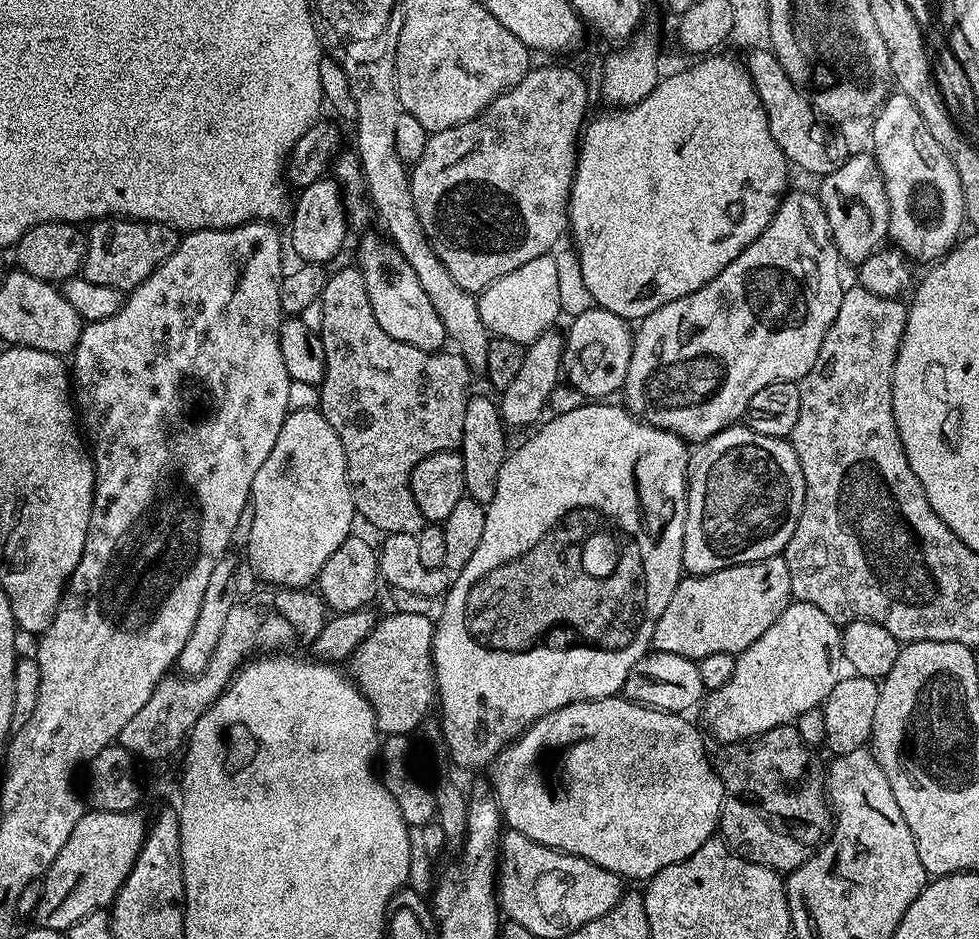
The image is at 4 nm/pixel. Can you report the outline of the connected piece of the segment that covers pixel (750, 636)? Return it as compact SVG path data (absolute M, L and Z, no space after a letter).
M783 555L730 566L705 576L685 575L674 590L662 618L654 626L651 647L699 662L706 654L745 652L793 603L790 570Z

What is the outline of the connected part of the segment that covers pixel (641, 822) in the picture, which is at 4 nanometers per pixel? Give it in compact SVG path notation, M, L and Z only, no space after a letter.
M620 694L607 696L601 700L579 700L538 718L529 728L524 729L513 743L507 744L490 765L493 788L491 791L494 793L496 803L500 805L503 823L511 831L526 834L526 838L542 846L557 848L560 852L569 852L572 856L586 858L610 870L615 876L625 881L647 882L662 870L666 870L666 866L674 866L690 858L690 854L694 854L698 846L713 839L720 822L720 811L724 805L726 793L724 783L720 781L720 775L716 772L713 761L709 757L708 760L704 757L705 737L701 729L699 727L696 729L690 721L684 719L688 718L675 712L662 712L659 708L649 708Z

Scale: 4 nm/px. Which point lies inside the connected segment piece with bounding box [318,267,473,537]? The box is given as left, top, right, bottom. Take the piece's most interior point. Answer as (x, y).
(391, 405)

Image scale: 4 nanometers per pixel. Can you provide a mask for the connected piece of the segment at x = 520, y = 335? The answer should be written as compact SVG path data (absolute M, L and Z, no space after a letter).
M552 254L540 255L518 270L494 281L490 287L485 288L477 297L479 318L488 328L489 333L506 337L507 340L516 341L522 345L529 345L537 340L544 332L549 331L555 324L554 320L561 315L558 298L558 273L555 258Z

